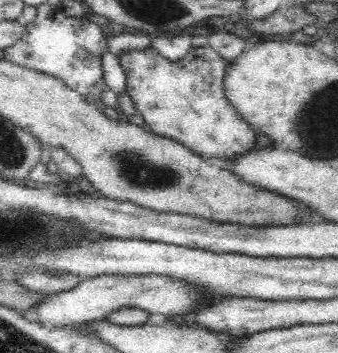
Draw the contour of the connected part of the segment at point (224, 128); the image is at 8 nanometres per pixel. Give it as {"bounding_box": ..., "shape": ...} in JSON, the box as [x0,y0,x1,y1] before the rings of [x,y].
{"bounding_box":[116,44,257,159],"shape":[[[208,44],[192,47],[183,58],[175,61],[165,58],[151,45],[144,49],[125,50],[116,57],[126,76],[125,93],[135,105],[137,120],[149,126],[151,132],[163,134],[165,138],[183,144],[188,150],[205,158],[235,159],[241,153],[255,148],[257,132],[237,114],[223,93],[223,74],[229,62]]]}

